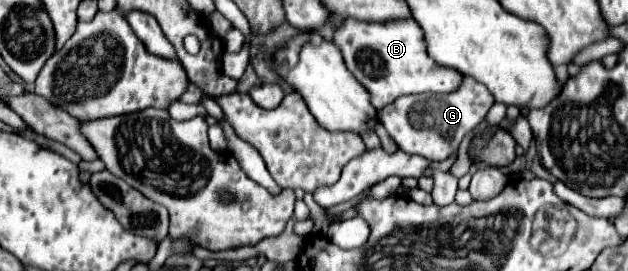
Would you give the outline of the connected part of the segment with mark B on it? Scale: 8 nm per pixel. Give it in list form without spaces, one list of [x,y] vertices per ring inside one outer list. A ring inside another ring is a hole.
[[[344,19],[334,33],[334,43],[340,47],[348,71],[368,89],[376,109],[386,107],[400,95],[410,93],[452,93],[462,85],[462,75],[456,69],[436,65],[426,51],[422,27],[414,19],[366,23]]]

